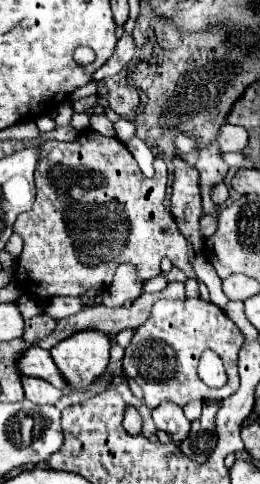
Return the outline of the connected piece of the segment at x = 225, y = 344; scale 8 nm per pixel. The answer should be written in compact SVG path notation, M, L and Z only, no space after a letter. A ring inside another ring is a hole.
M202 298L158 300L156 314L150 314L150 320L146 320L146 324L136 330L130 346L126 348L124 372L144 390L146 404L150 410L154 410L166 400L178 406L186 406L192 400L224 400L232 396L240 384L236 370L240 348L242 332L238 332L238 326L216 304L204 302ZM204 350L212 350L222 356L228 374L228 382L222 388L210 388L198 378L196 368ZM170 356L174 356L172 362L168 362Z

